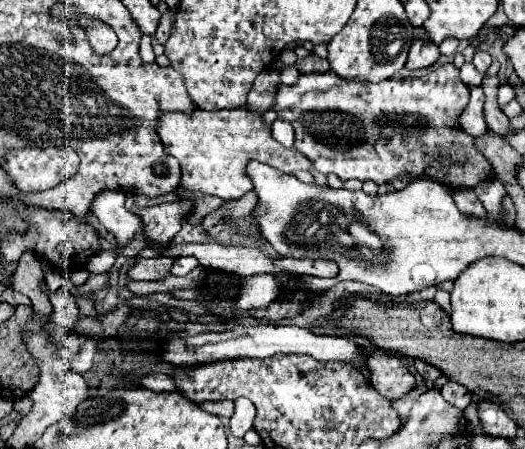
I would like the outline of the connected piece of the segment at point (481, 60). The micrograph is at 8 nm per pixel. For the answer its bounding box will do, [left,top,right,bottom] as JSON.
[473,51,491,73]

